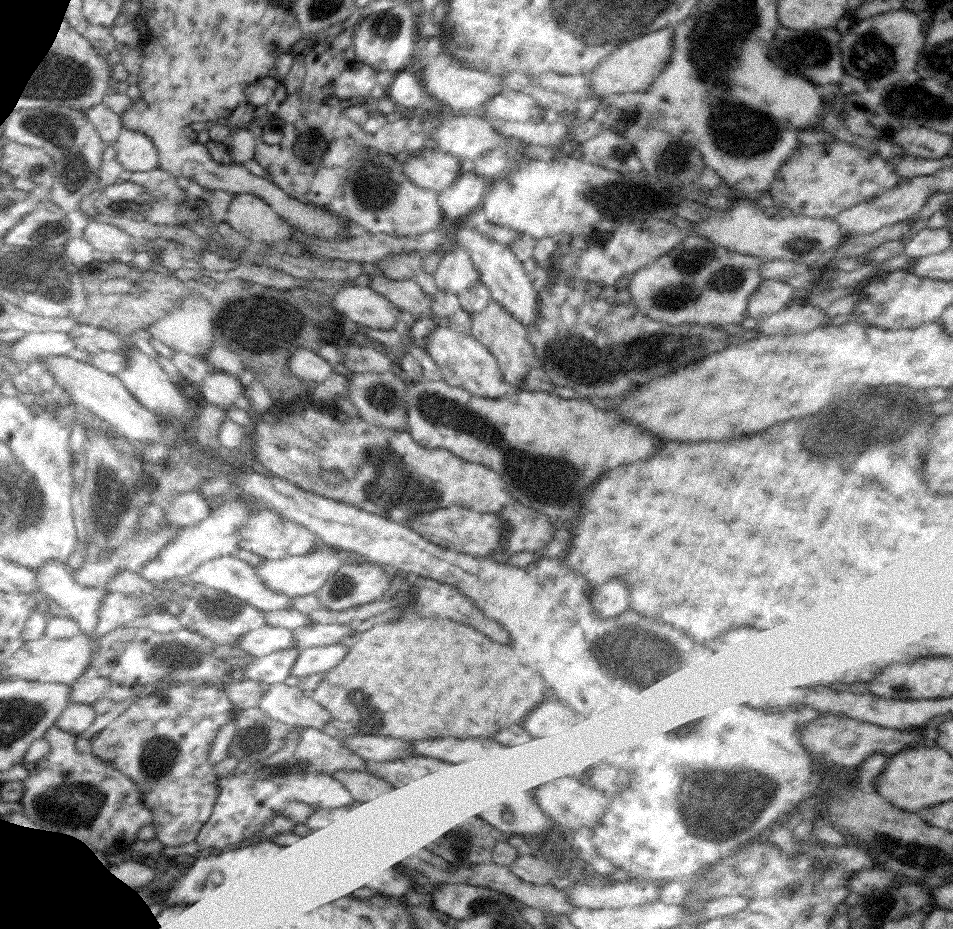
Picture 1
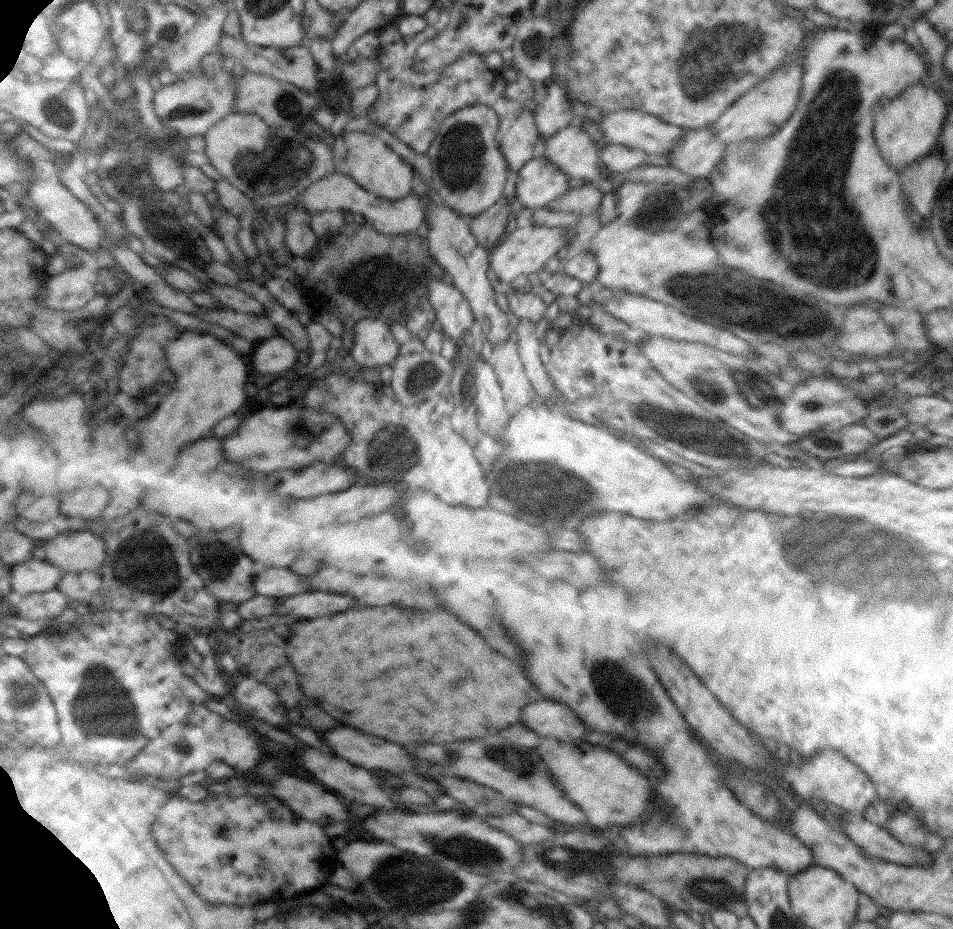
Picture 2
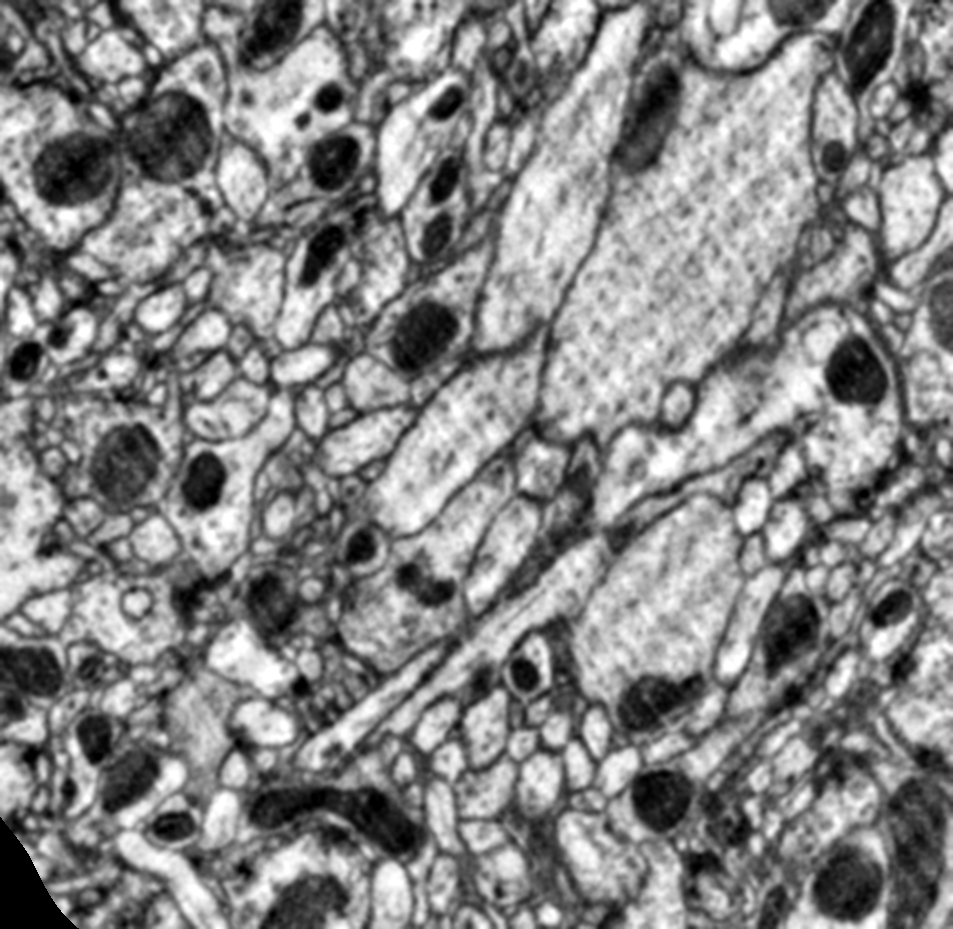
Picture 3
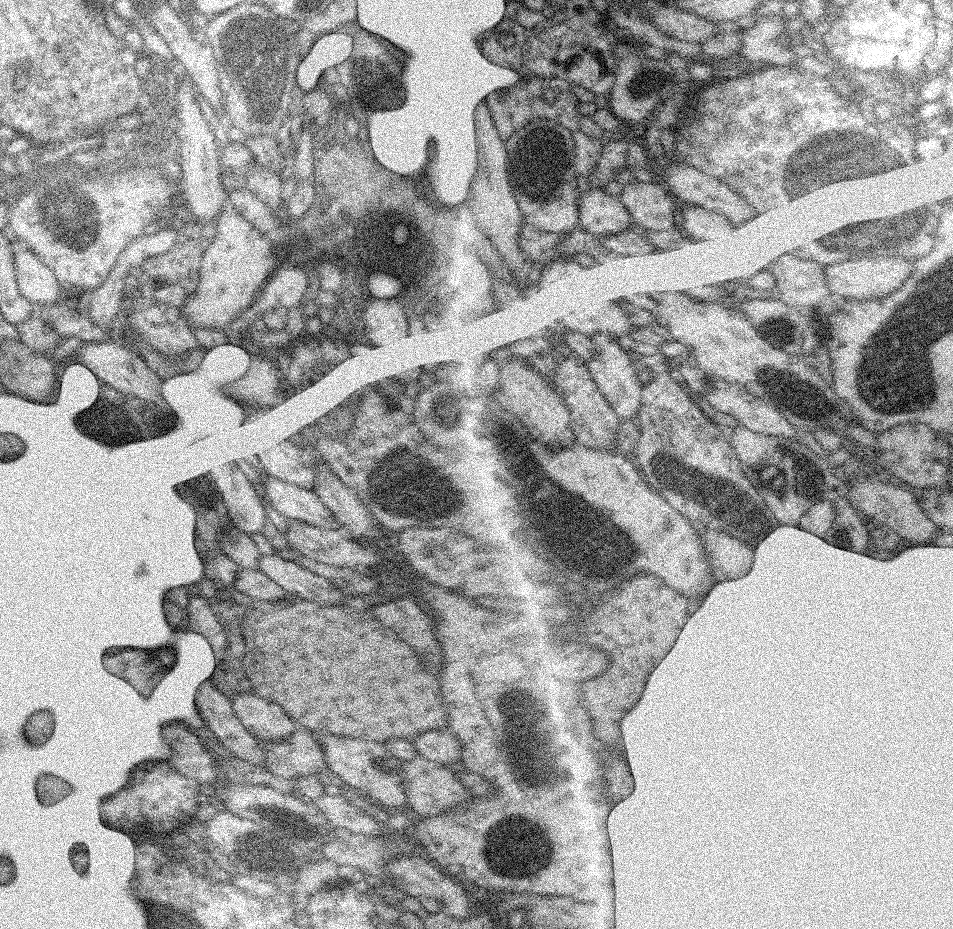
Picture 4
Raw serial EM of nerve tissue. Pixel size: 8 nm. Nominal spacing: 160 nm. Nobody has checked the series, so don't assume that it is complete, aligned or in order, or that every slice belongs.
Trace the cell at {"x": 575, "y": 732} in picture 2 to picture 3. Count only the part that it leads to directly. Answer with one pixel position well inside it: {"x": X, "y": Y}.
{"x": 751, "y": 510}

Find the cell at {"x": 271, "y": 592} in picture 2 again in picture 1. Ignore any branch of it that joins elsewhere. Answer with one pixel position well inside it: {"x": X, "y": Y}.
{"x": 261, "y": 642}

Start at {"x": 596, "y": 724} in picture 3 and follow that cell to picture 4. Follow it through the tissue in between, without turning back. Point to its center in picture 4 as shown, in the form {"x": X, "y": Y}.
{"x": 251, "y": 583}

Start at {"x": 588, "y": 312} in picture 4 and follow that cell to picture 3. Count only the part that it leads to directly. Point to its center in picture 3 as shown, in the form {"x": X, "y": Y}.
{"x": 312, "y": 413}

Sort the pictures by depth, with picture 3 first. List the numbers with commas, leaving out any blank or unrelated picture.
3, 1, 4, 2

